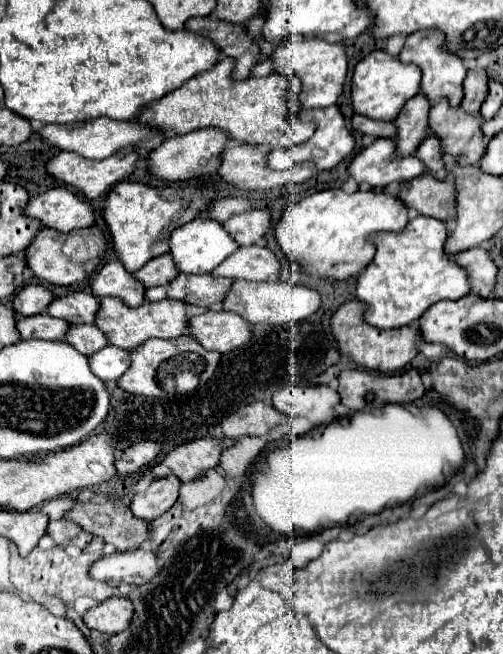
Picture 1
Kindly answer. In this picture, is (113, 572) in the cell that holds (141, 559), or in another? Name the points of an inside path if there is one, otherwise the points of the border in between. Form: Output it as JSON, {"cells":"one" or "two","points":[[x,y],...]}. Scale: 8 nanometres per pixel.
{"cells":"one","points":[[113,567]]}

